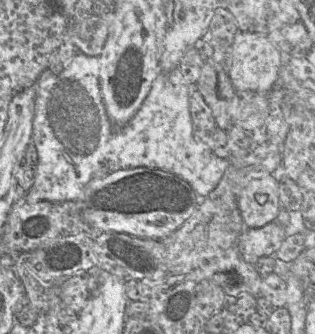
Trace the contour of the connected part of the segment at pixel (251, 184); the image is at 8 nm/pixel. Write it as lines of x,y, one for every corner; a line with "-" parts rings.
272,174
249,180
239,192
237,204
250,228
260,228
276,221
282,207
278,181

